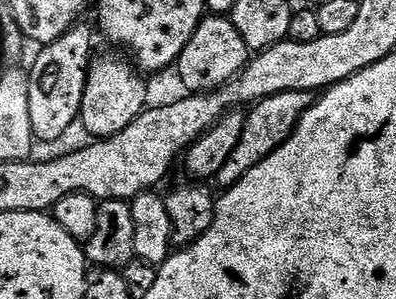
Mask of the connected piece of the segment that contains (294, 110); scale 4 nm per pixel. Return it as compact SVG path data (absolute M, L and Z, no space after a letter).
M297 90L273 94L260 102L253 103L251 110L254 111L246 114L244 136L240 136L240 144L236 144L232 156L228 156L227 162L224 163L224 168L220 168L216 179L217 185L222 185L222 188L236 185L245 174L252 172L252 168L256 168L256 164L260 164L260 160L276 152L276 148L283 146L292 136L298 121L306 115L315 101L315 95L311 91Z

